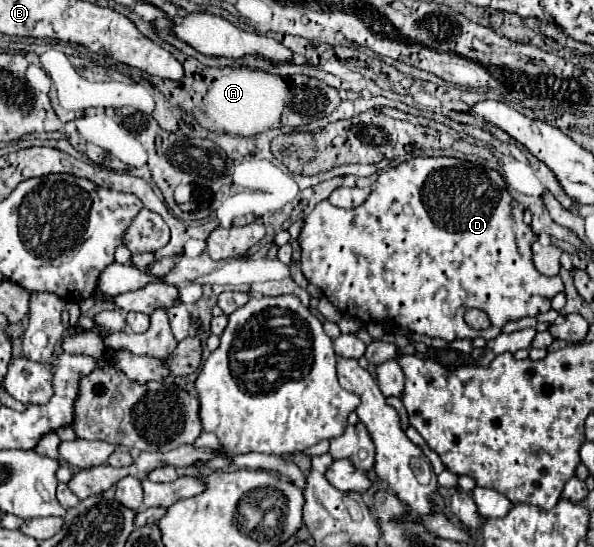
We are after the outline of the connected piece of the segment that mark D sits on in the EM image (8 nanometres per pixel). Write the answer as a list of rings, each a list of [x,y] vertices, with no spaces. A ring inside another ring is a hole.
[[[412,158],[382,172],[372,194],[358,208],[342,210],[328,200],[318,202],[304,218],[298,236],[302,248],[300,268],[306,280],[318,286],[344,316],[352,316],[362,324],[368,324],[370,316],[376,324],[408,328],[446,342],[476,336],[492,340],[506,322],[548,312],[552,298],[564,292],[559,275],[544,276],[534,268],[530,254],[534,232],[522,222],[524,208],[518,202],[510,204],[512,196],[496,170],[484,168],[482,172],[478,164],[456,158]],[[468,308],[484,310],[490,318],[490,328],[470,328],[464,322]]]

